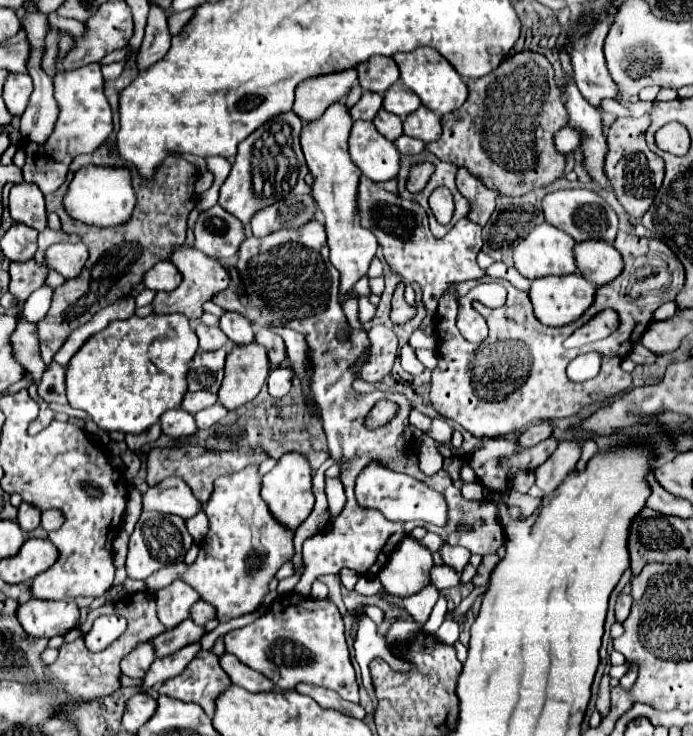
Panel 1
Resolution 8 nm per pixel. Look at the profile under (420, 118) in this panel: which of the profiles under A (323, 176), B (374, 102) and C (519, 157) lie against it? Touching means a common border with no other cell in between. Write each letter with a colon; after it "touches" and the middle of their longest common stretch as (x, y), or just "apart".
A: apart
B: apart
C: touches (440, 135)

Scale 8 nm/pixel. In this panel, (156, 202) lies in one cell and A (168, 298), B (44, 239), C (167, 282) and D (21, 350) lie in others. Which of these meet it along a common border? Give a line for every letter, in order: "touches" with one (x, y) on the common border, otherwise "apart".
A: touches (173, 250)
B: touches (77, 233)
C: touches (145, 272)
D: touches (38, 345)

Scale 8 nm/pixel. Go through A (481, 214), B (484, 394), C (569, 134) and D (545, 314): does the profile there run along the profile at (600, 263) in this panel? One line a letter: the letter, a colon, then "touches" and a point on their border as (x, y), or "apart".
A: apart
B: touches (619, 253)
C: apart
D: touches (587, 279)

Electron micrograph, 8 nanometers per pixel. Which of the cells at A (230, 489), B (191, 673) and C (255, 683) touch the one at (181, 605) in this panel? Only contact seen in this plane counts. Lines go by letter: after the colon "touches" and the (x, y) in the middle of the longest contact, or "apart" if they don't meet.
A: touches (184, 582)
B: apart
C: apart

